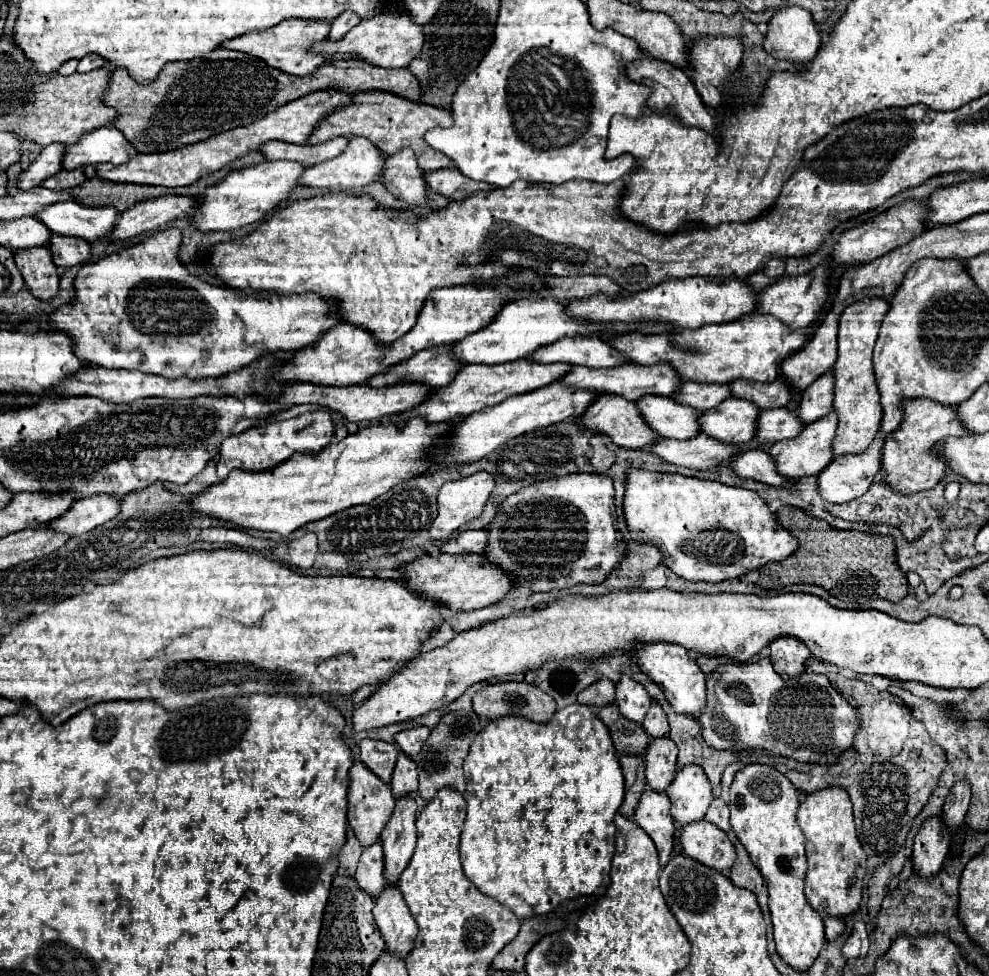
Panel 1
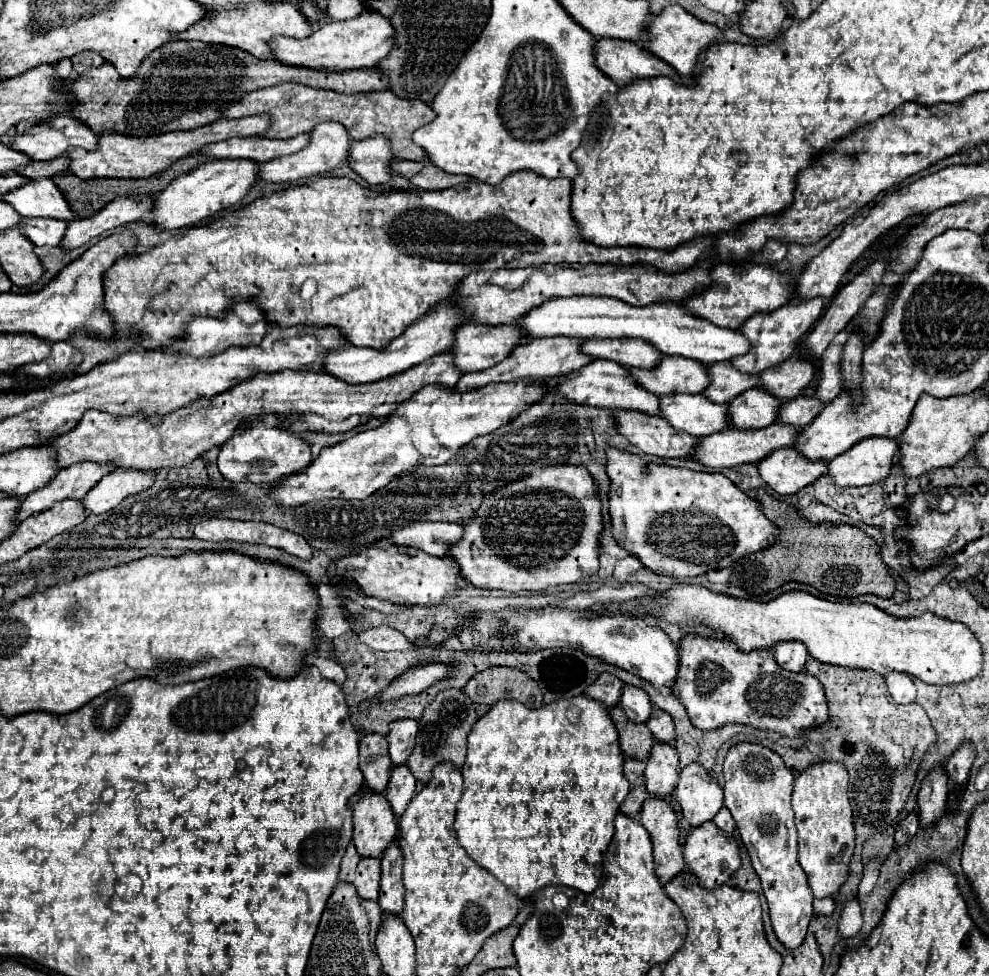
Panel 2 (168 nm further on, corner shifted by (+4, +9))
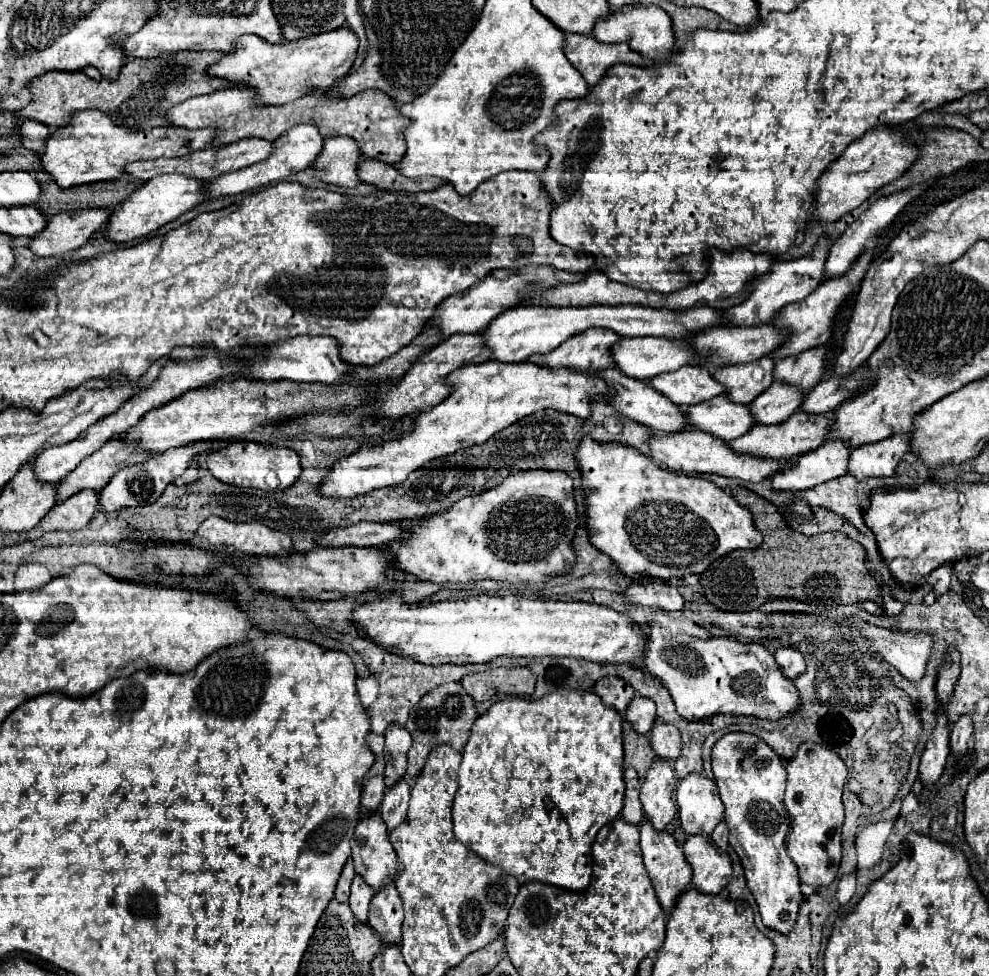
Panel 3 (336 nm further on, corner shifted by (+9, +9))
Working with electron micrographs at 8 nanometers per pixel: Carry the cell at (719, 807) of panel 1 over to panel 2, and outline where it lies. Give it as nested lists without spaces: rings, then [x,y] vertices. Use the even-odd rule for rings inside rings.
[[[722,807],[712,821],[716,823],[716,827],[720,827],[726,833],[732,833],[734,831],[734,819],[732,819],[732,815],[730,815],[730,811],[726,807]]]

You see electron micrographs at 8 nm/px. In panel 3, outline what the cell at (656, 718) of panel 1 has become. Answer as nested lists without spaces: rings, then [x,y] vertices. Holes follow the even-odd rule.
[[[655,723],[651,729],[651,747],[659,759],[675,761],[681,755],[681,733],[675,725]]]

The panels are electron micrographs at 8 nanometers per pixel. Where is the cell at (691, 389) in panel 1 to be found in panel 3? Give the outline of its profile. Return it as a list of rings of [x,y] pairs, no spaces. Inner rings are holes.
[[[769,357],[749,365],[725,365],[715,371],[715,379],[727,387],[727,397],[731,401],[749,405],[775,381],[773,367],[775,363]]]

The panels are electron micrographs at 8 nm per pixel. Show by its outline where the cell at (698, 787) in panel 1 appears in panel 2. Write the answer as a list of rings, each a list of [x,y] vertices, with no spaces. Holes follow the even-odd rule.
[[[690,763],[680,771],[672,797],[680,803],[682,815],[692,827],[714,819],[724,803],[722,787],[718,785],[716,777],[698,763]]]

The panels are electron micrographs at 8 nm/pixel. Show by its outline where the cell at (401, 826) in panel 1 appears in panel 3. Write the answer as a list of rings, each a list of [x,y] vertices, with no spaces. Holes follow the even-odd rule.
[[[393,885],[377,891],[369,911],[369,927],[385,945],[399,945],[403,925],[403,903]]]

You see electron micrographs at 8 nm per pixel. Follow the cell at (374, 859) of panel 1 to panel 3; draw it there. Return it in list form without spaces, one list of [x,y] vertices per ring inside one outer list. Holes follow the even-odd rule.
[[[355,877],[355,879],[353,879],[351,897],[349,897],[349,907],[351,907],[351,911],[353,911],[353,915],[357,917],[359,923],[367,923],[369,905],[371,905],[373,895],[375,895],[375,891],[369,889],[369,885],[365,885],[361,877]]]

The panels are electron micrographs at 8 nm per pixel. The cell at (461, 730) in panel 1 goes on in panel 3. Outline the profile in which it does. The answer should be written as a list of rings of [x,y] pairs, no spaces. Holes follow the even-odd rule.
[[[445,683],[441,687],[435,687],[431,693],[423,695],[421,701],[411,709],[409,713],[409,721],[405,723],[405,727],[413,727],[411,729],[411,737],[413,737],[413,745],[407,753],[407,773],[411,777],[417,777],[425,765],[425,759],[429,755],[429,751],[437,745],[449,743],[455,749],[463,749],[467,739],[469,739],[469,731],[473,727],[477,719],[477,709],[475,709],[475,701],[465,693],[465,689],[459,683]]]

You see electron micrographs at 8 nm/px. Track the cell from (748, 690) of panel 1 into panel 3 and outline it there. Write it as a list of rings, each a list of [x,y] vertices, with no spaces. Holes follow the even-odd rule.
[[[661,613],[653,615],[645,623],[645,665],[653,677],[659,677],[661,683],[669,689],[677,713],[687,721],[697,721],[711,717],[715,713],[731,715],[755,715],[763,719],[781,719],[787,713],[795,711],[799,705],[799,693],[791,679],[783,677],[781,669],[775,665],[773,653],[769,653],[759,643],[741,643],[733,637],[711,637],[703,627],[687,619],[683,613]]]

